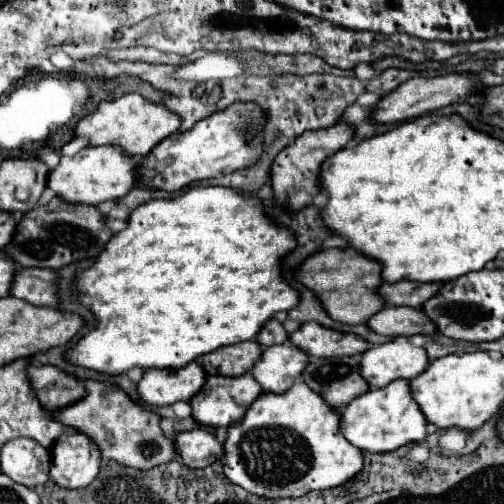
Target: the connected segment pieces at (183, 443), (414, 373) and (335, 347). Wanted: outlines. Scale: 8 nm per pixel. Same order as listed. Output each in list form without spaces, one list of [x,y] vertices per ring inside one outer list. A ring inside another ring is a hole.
[[[192,429],[180,433],[176,437],[176,447],[184,465],[190,465],[192,469],[206,467],[222,459],[222,441],[218,441],[214,433],[204,429]]]
[[[396,337],[390,343],[370,347],[362,355],[360,365],[362,377],[372,387],[384,387],[400,377],[418,377],[428,365],[428,355],[424,347],[412,345],[408,337]]]
[[[304,323],[290,335],[290,341],[308,355],[318,357],[360,355],[368,349],[368,341],[364,341],[362,337],[354,333],[338,333],[334,329],[320,327],[318,323]]]

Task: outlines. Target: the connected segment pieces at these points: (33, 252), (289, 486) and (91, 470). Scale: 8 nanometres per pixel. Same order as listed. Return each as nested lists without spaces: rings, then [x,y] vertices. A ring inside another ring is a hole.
[[[54,197],[50,203],[40,205],[22,217],[8,255],[12,255],[20,267],[62,269],[80,259],[96,259],[112,235],[114,231],[106,227],[104,215],[96,207],[66,203],[60,197]]]
[[[298,379],[286,393],[262,393],[246,417],[228,429],[224,443],[224,475],[260,497],[302,497],[310,491],[332,489],[352,479],[364,465],[364,453],[350,445],[340,433],[340,413],[326,405],[326,401],[314,393],[302,379]]]
[[[66,433],[52,447],[50,479],[66,489],[90,485],[100,473],[102,453],[84,433]]]

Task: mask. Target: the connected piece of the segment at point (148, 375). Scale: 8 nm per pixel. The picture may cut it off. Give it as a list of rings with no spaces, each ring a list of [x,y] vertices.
[[[198,361],[182,369],[148,369],[138,383],[138,393],[150,405],[174,405],[176,401],[190,401],[204,381],[206,373]]]

